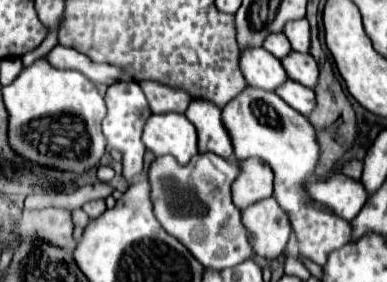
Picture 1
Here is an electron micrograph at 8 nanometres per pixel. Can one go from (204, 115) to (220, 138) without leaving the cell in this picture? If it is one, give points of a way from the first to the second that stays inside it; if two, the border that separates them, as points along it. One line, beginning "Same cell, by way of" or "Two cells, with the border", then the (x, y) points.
Same cell, by way of (209, 127)

